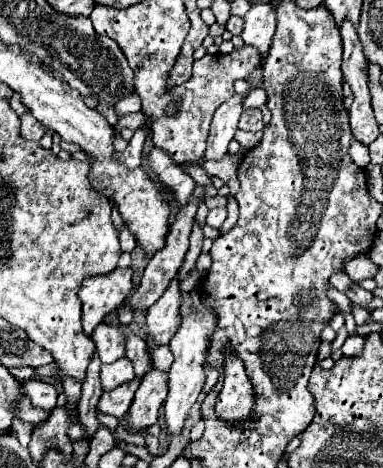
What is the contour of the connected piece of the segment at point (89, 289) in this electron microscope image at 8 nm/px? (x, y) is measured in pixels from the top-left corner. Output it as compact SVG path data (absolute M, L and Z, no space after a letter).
M113 269L111 273L89 277L79 289L79 299L83 303L83 329L89 335L103 317L121 305L133 289L131 269Z

